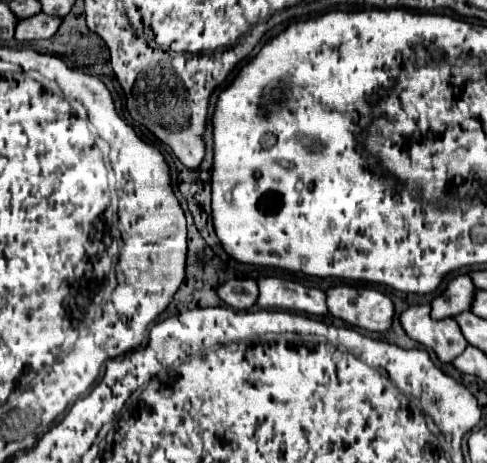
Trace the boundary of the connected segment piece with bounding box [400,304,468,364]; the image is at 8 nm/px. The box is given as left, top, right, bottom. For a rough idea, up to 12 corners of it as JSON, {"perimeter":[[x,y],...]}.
{"perimeter":[[428,304],[410,306],[400,322],[412,340],[444,364],[468,346],[452,318],[430,318]]}

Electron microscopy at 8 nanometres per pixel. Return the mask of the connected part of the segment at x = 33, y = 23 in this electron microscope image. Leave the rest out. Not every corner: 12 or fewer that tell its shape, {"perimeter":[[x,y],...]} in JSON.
{"perimeter":[[44,12],[18,22],[18,42],[52,38],[60,18]]}

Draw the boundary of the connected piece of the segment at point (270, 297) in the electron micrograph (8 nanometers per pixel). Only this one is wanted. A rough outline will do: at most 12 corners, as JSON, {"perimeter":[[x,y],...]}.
{"perimeter":[[260,276],[258,306],[326,314],[326,296],[280,276]]}

